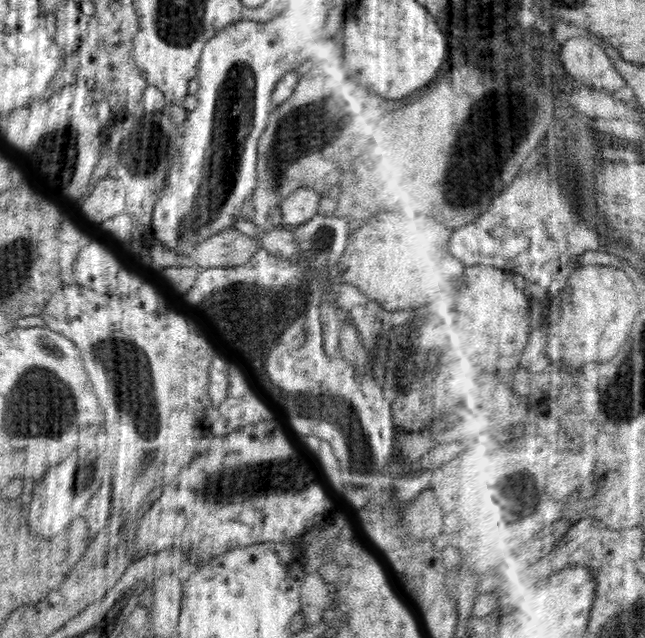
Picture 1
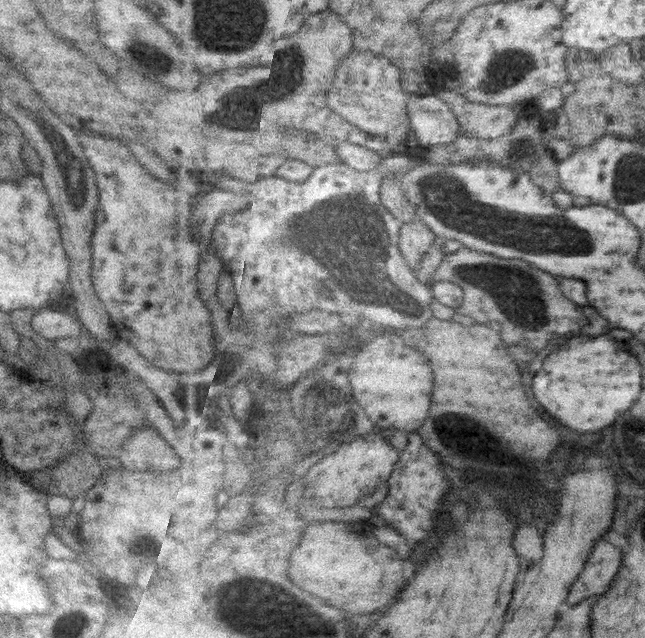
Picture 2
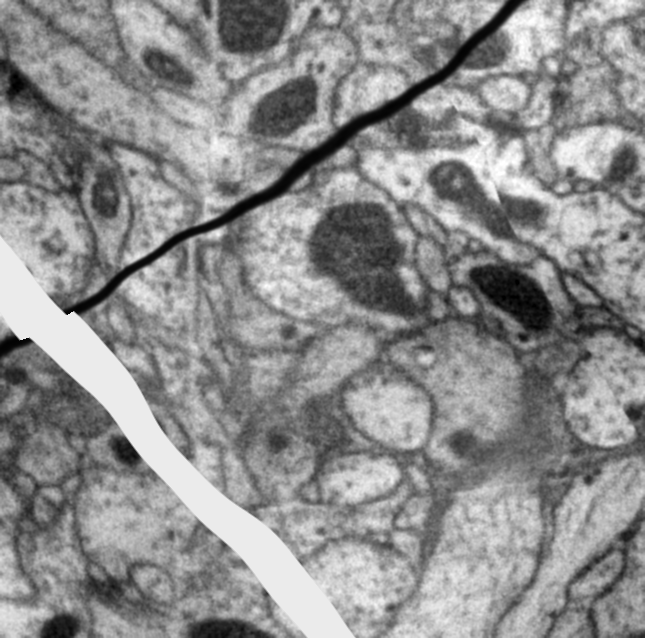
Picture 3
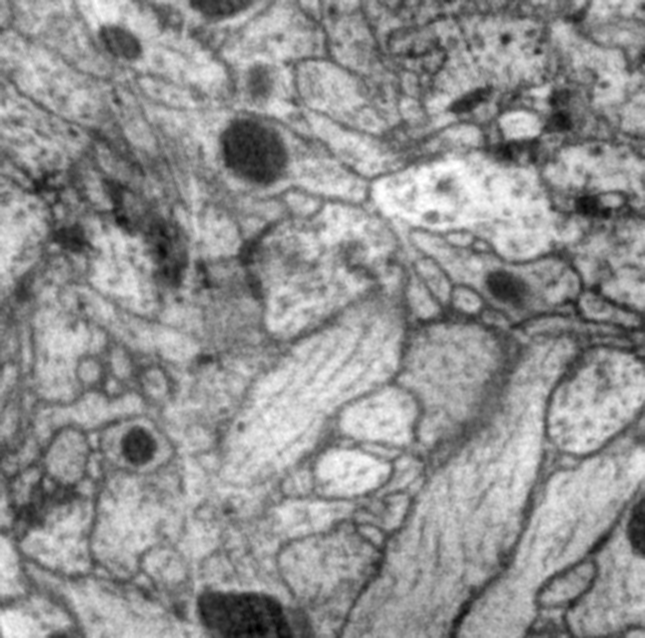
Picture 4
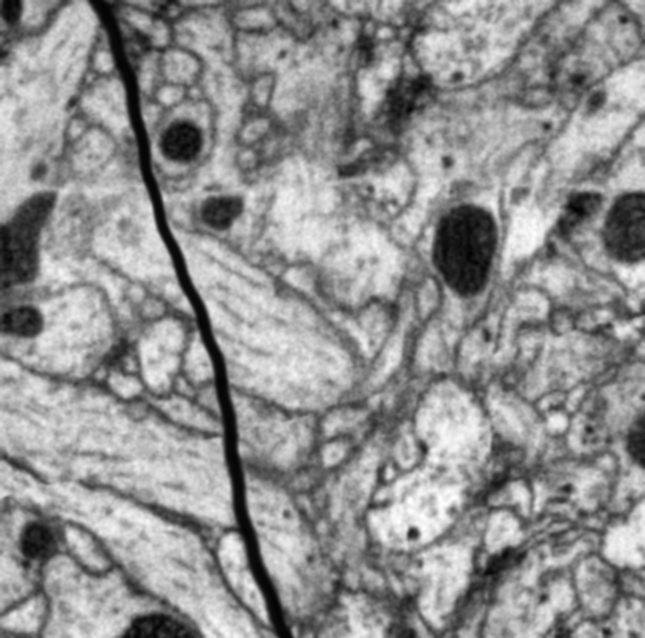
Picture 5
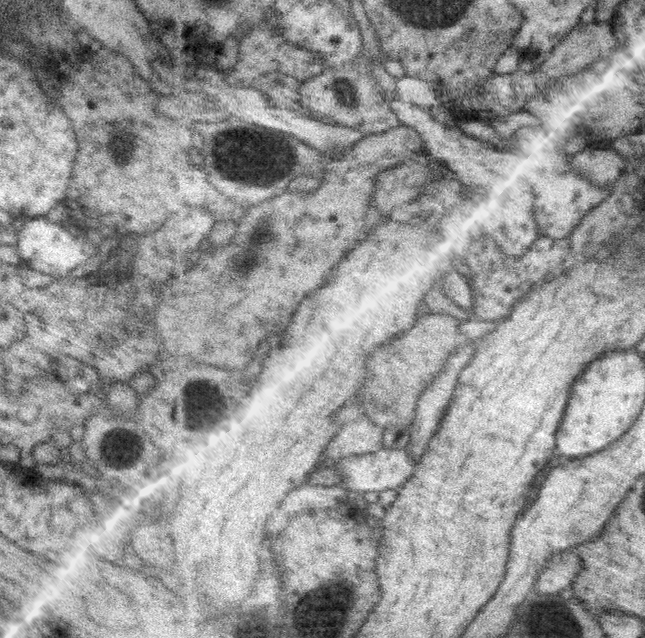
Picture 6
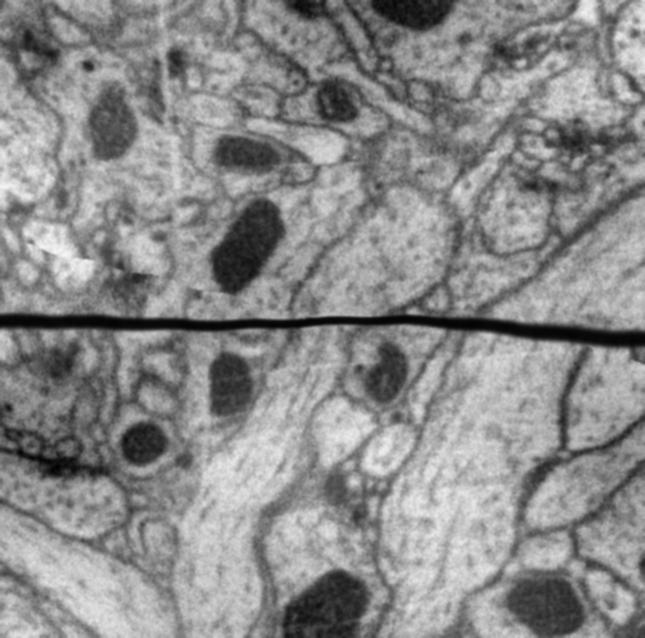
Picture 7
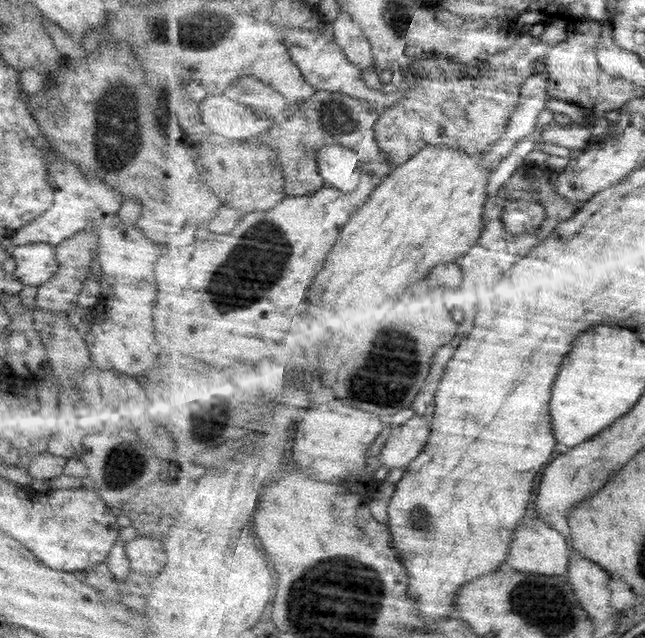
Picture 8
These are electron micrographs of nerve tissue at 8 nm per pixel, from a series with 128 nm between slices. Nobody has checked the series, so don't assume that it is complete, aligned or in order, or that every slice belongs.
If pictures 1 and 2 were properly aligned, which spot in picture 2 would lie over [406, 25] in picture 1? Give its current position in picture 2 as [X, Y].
[610, 394]

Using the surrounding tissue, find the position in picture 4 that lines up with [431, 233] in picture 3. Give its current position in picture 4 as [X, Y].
[424, 241]

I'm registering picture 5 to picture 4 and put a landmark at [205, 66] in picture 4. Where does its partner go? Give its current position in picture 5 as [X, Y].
[543, 207]

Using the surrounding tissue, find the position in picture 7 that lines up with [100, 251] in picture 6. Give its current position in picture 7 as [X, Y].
[101, 243]

